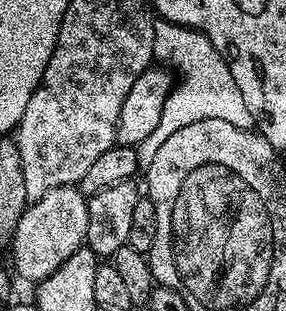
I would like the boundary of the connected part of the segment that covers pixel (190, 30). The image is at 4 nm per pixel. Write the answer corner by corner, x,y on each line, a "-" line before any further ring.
167,21
157,22
154,55
161,64
180,74
180,83
178,79
168,92
168,100
162,109
162,121
158,121
158,129
154,129
154,133
150,133
150,137
140,143
138,154
141,164
147,165
154,161
154,153
162,149
168,138
173,133
178,133
178,129
183,129
185,125
194,125
194,121
217,119
230,121
230,125
238,125
238,129
253,130
250,109
246,109
246,101
242,101
242,93
238,93
234,77
230,77
226,61
220,56
218,49
214,49
211,41
195,27
183,27

